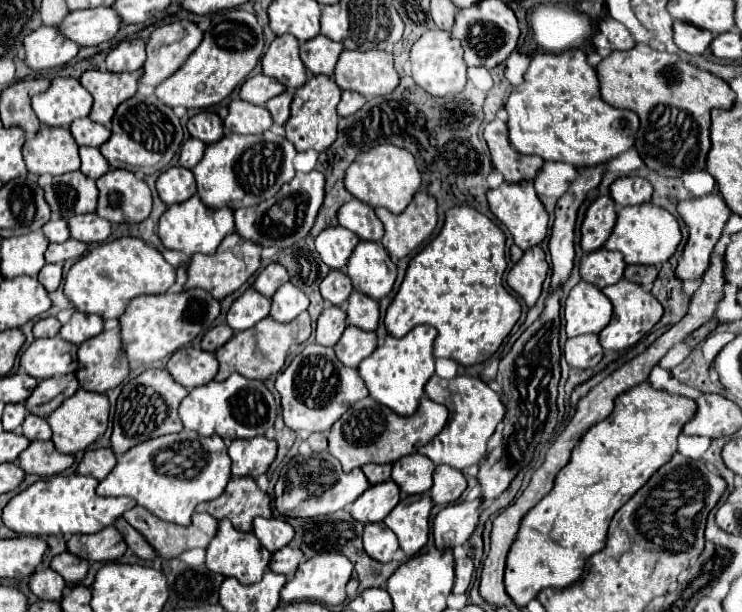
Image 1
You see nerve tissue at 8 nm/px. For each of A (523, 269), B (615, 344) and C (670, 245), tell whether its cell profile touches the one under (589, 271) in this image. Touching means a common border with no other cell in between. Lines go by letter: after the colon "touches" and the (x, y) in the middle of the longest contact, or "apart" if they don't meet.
A: apart
B: touches (612, 284)
C: touches (619, 252)

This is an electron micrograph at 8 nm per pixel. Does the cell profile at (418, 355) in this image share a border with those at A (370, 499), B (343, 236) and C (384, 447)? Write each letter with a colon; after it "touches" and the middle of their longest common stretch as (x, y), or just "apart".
A: apart
B: apart
C: touches (394, 410)

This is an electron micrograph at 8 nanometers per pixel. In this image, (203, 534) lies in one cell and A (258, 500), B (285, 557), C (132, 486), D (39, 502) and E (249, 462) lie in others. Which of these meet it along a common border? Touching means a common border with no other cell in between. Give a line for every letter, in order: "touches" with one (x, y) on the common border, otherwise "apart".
A: touches (208, 513)
B: apart
C: touches (165, 520)
D: touches (129, 509)
E: apart

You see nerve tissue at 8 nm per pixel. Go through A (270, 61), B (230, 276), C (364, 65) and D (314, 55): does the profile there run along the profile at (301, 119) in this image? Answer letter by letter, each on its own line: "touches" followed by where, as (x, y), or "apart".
A: touches (302, 84)
B: apart
C: touches (337, 84)
D: touches (322, 74)

